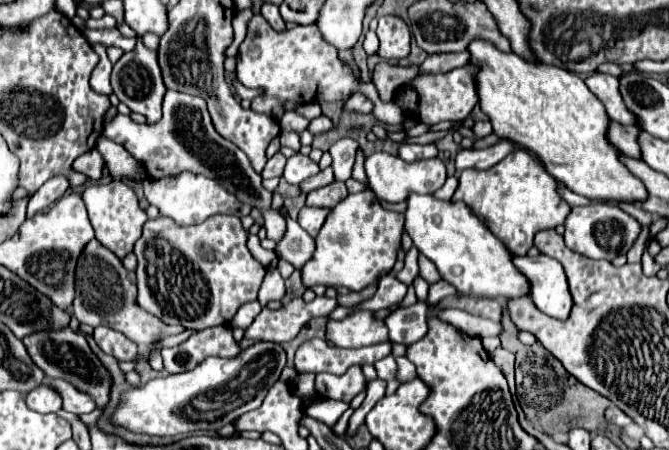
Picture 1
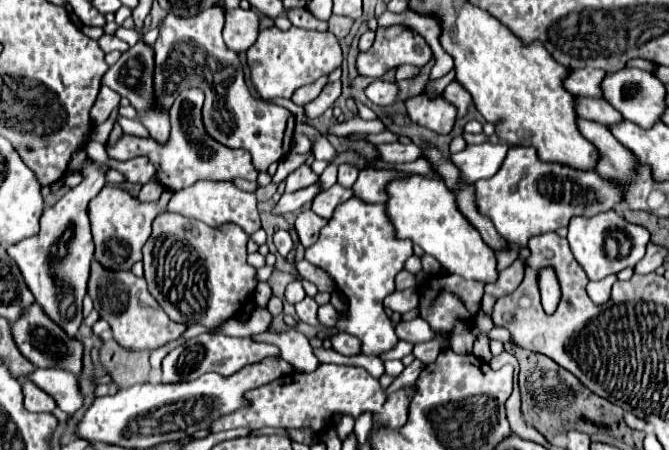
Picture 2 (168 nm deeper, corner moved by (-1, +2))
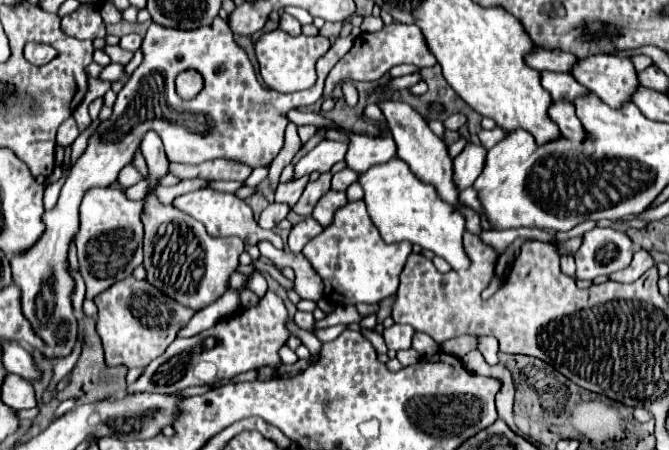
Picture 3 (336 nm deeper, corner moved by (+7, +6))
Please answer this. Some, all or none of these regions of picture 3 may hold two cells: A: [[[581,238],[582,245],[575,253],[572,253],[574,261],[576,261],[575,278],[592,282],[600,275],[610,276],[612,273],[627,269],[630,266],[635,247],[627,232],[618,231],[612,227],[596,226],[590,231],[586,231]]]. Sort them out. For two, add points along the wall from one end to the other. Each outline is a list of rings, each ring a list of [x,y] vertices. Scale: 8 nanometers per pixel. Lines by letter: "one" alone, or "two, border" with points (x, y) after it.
A: one

